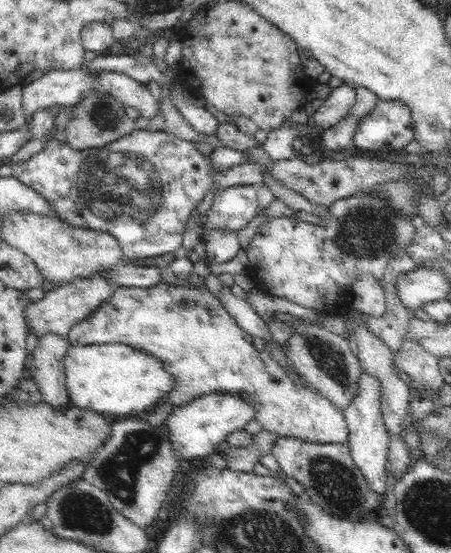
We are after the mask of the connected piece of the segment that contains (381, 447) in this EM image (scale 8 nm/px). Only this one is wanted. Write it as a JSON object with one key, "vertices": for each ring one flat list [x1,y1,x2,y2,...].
{"vertices":[[362,369,357,397,353,397,352,405,349,405,343,413,349,432,347,444,354,464,359,469,359,472,363,474,363,478,367,480,369,490,384,496,389,471,387,469,389,434,382,417,380,391,379,382,363,372]]}

